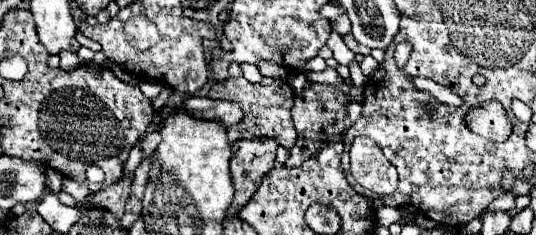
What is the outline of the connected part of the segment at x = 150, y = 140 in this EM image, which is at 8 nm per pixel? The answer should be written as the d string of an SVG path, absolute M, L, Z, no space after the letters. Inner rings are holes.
M145 134L141 140L141 150L143 150L143 158L151 156L155 152L155 148L159 146L159 134Z

